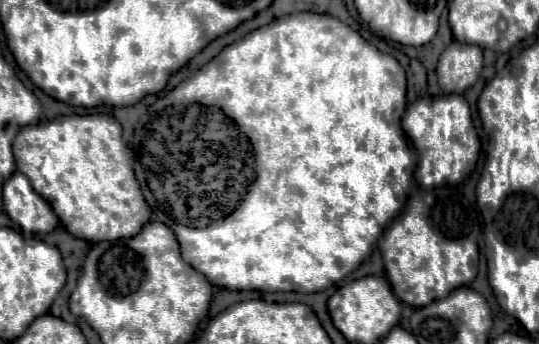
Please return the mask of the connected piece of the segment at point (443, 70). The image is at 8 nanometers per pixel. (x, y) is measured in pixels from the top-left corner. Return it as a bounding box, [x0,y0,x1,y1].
[437,40,483,94]

